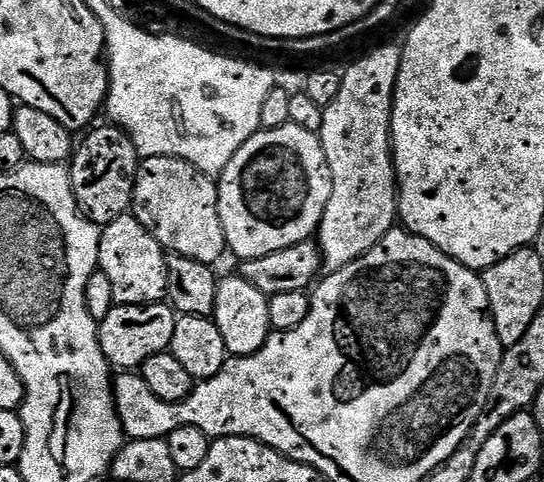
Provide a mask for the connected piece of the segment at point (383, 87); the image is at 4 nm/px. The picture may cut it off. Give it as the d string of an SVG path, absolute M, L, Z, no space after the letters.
M380 45L373 53L360 57L348 70L343 70L334 103L324 109L320 128L322 151L326 151L326 163L332 176L330 203L320 220L318 244L320 260L328 273L336 273L342 267L354 263L366 251L381 241L398 221L398 186L396 164L392 161L392 100L400 70L401 46Z

